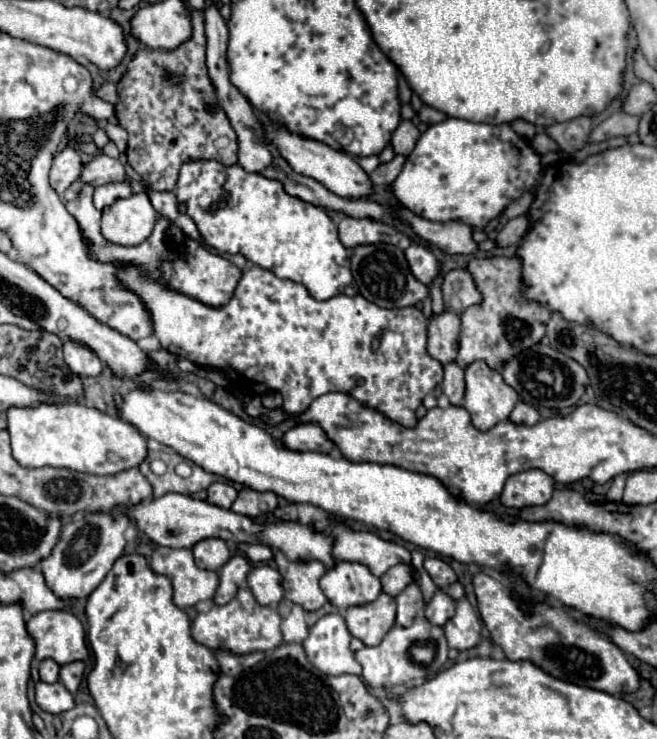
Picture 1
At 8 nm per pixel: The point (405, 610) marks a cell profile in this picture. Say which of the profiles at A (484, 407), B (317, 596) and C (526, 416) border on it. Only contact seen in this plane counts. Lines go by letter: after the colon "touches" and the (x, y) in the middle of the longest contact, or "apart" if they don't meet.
A: apart
B: apart
C: apart

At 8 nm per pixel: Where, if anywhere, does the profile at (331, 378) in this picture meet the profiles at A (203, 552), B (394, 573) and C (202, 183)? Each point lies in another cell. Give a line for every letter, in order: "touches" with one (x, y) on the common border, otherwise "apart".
A: apart
B: apart
C: touches (295, 282)

